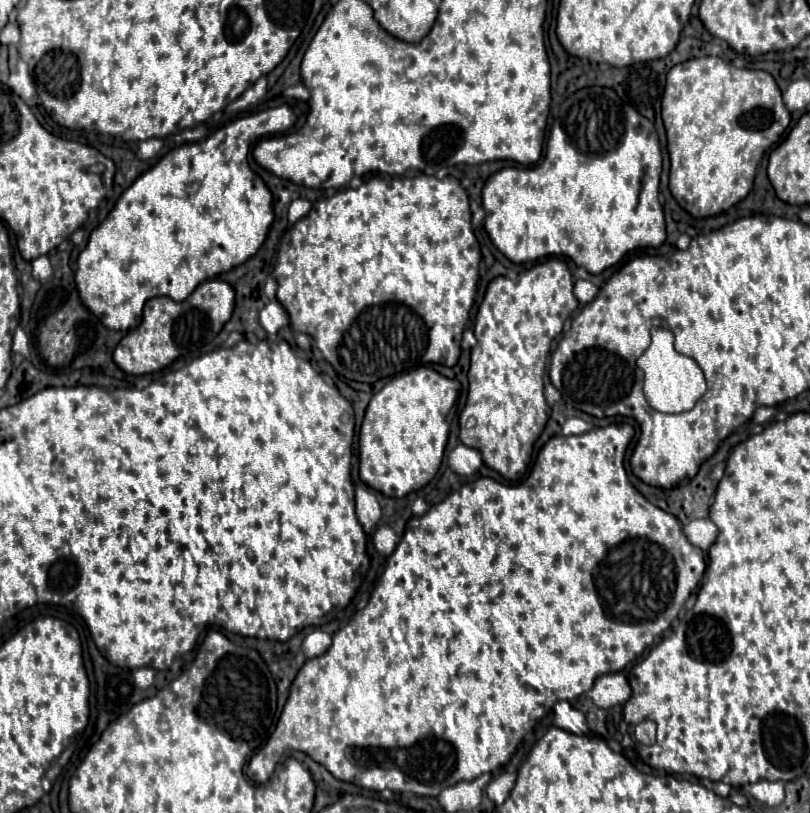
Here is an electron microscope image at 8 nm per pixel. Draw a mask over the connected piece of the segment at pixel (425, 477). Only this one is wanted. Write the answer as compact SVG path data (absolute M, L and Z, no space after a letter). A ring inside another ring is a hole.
M418 367L386 383L384 389L372 397L360 427L360 479L386 497L406 497L408 493L428 485L438 473L444 457L450 431L446 417L458 399L458 391L460 383L456 379L446 379L430 367Z

